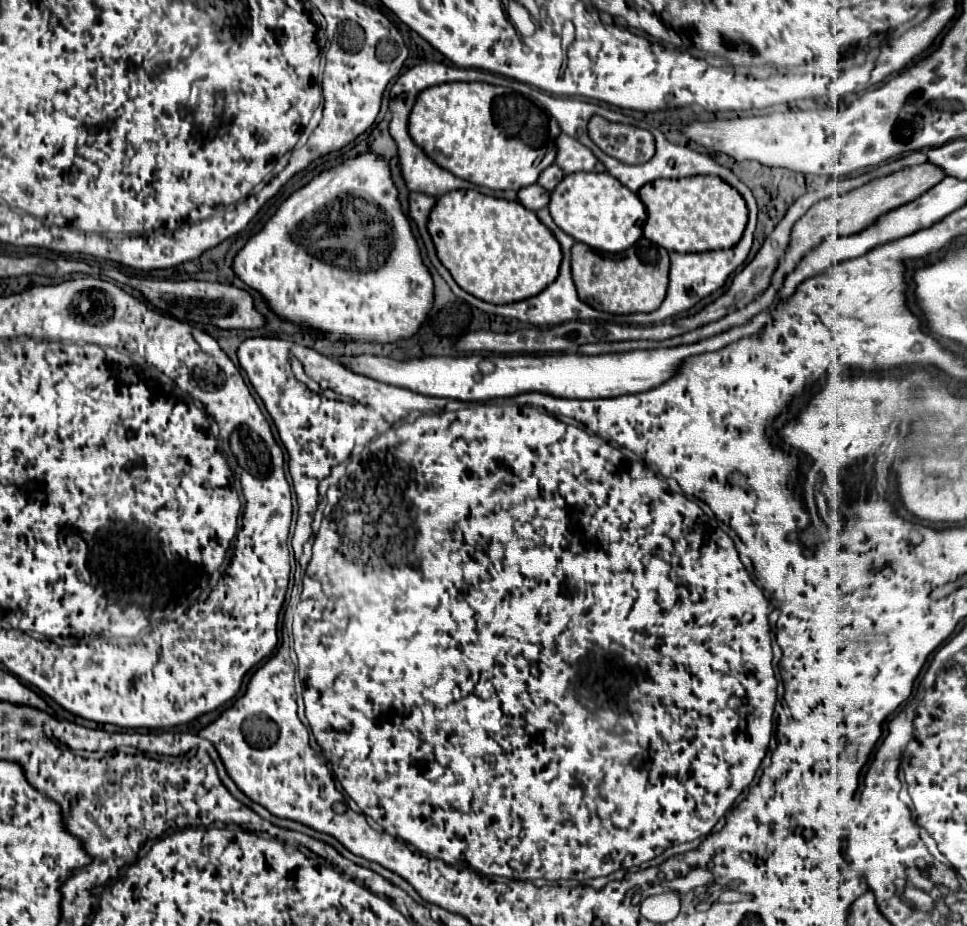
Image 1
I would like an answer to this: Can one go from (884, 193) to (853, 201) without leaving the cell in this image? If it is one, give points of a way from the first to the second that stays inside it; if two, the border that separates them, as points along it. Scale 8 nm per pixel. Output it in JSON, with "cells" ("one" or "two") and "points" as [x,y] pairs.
{"cells":"one","points":[[869,201]]}

